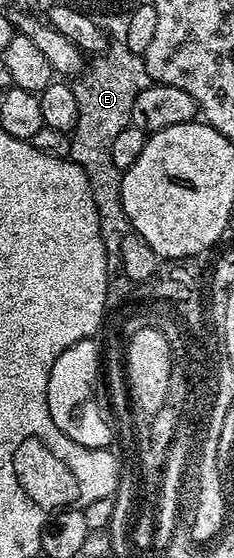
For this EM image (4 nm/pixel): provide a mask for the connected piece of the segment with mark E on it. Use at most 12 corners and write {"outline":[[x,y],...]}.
{"outline":[[108,49],[74,87],[70,161],[87,174],[107,268],[129,223],[113,140],[152,85],[143,59]]}

